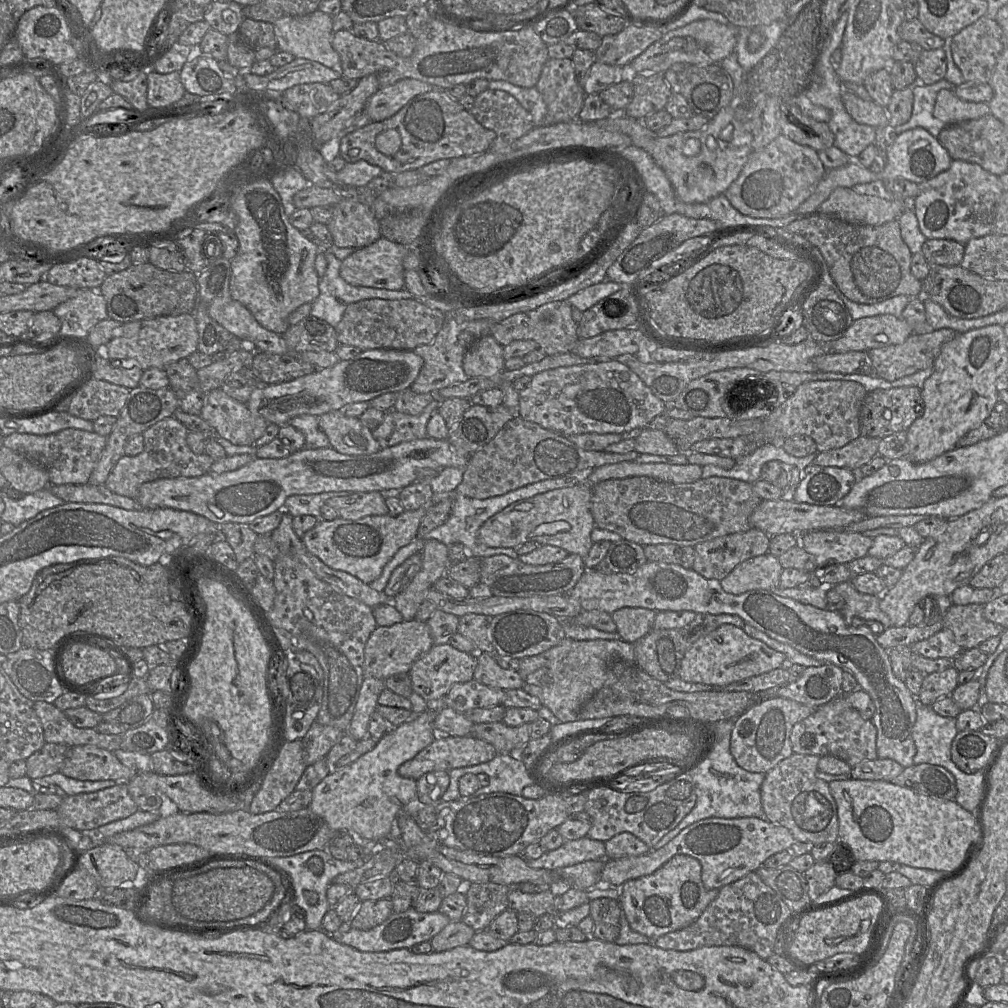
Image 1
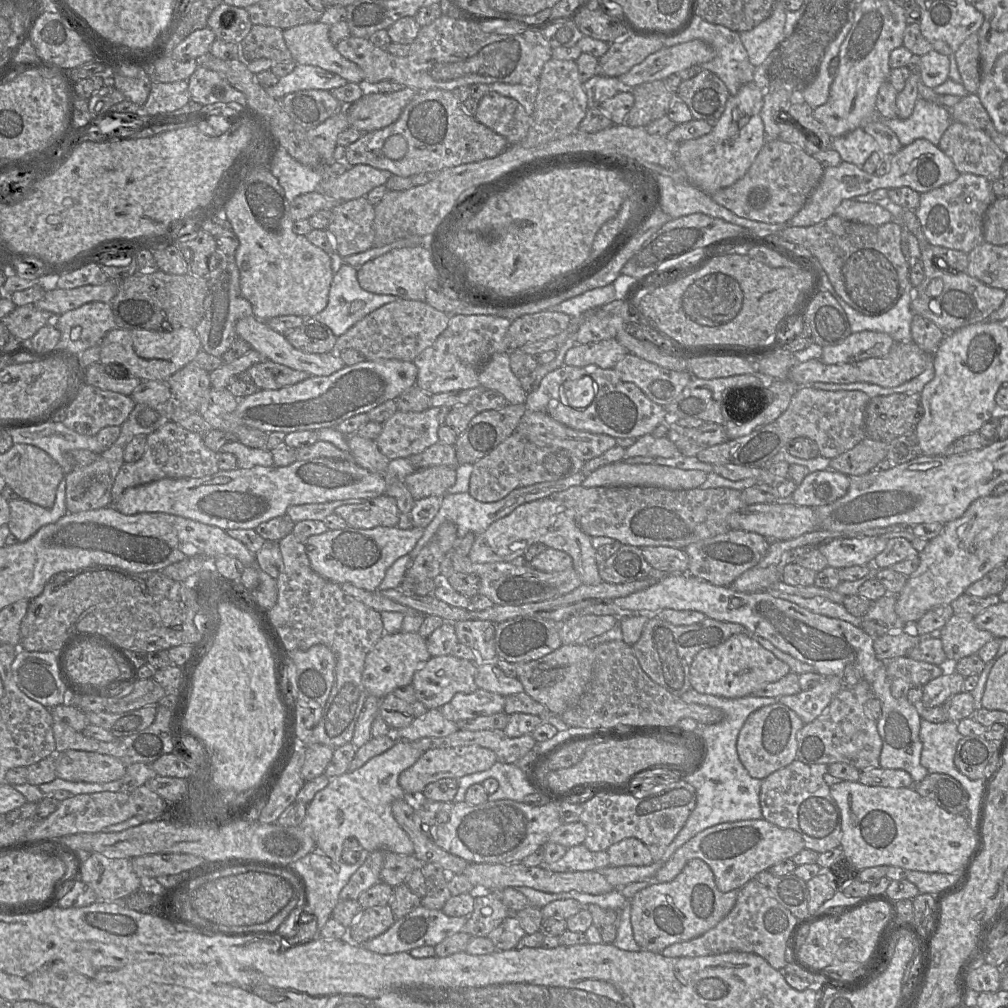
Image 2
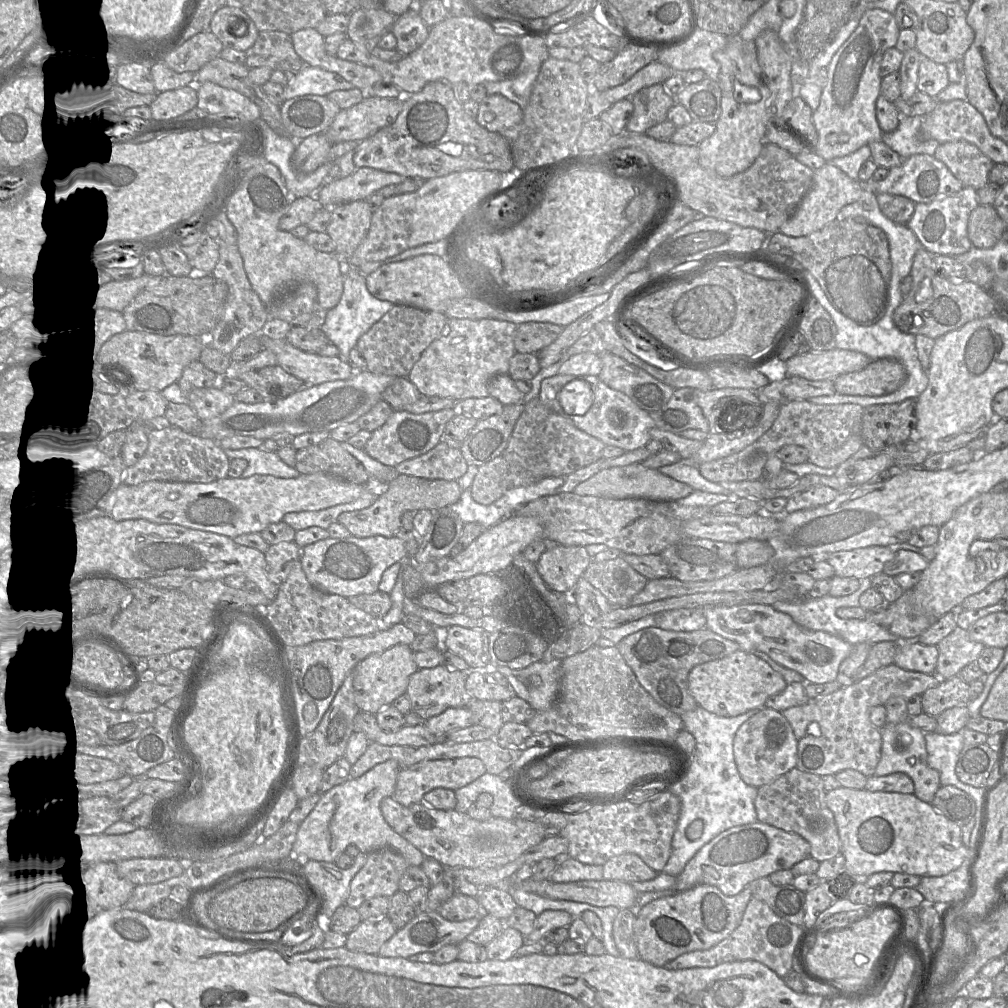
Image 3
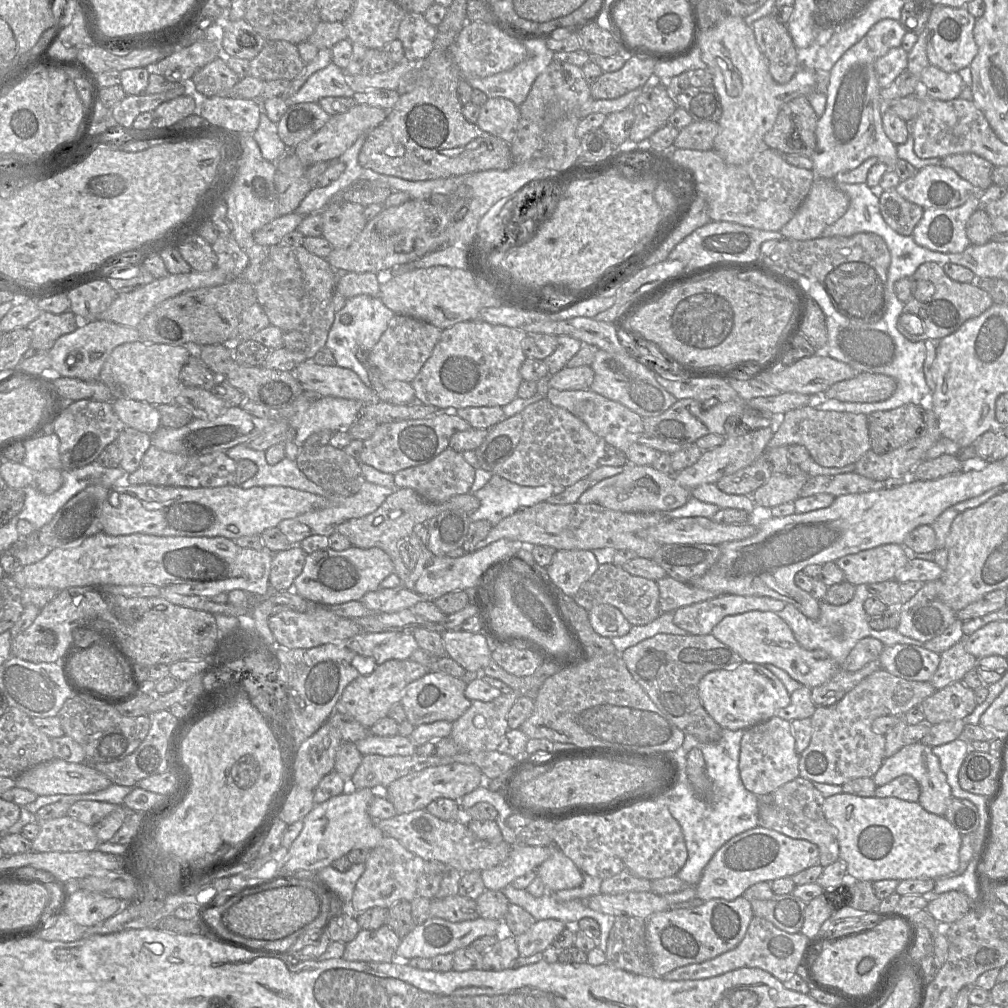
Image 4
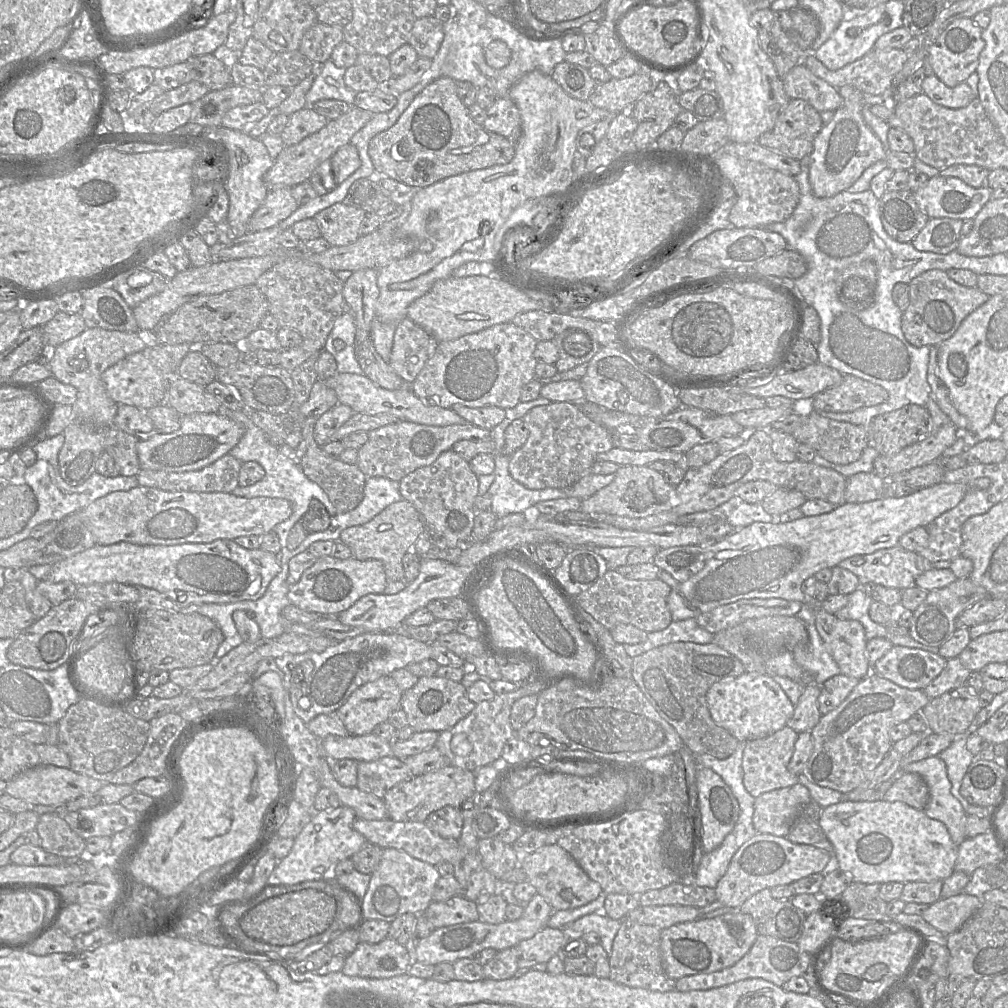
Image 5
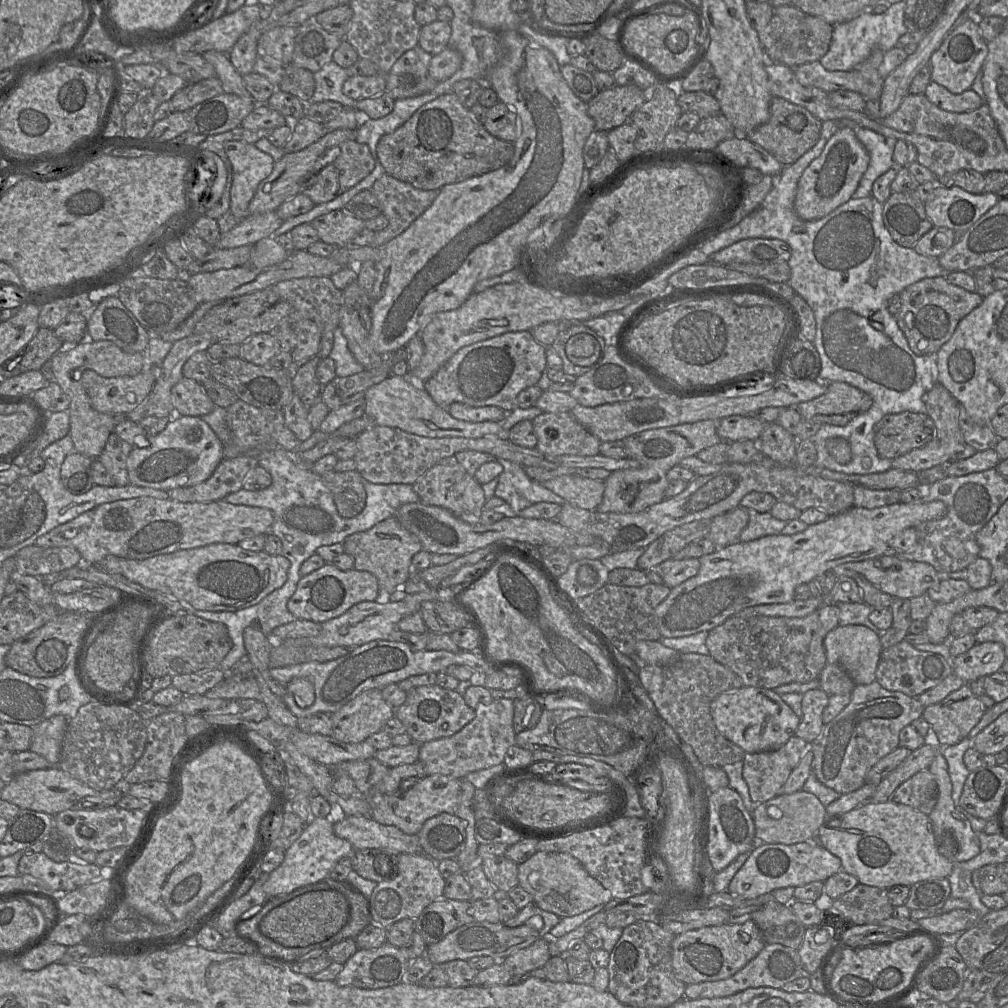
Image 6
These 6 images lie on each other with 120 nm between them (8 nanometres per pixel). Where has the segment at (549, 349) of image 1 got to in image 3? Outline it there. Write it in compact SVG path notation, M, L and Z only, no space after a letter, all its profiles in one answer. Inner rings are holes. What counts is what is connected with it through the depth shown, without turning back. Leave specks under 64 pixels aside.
M524 322L517 326L514 346L519 353L537 353L555 341L563 331L562 326L550 322Z

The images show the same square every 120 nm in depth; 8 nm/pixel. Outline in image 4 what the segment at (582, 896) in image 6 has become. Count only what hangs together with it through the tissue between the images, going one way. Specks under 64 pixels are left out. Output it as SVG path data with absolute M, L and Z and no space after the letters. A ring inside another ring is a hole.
M554 844L549 858L537 868L537 876L545 884L545 894L580 887L583 883L581 870Z

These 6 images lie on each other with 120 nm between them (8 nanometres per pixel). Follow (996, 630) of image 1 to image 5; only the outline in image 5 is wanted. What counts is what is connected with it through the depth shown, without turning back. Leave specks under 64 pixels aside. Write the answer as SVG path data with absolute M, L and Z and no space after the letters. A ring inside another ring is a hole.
M958 657L947 659L942 672L924 688L926 695L936 698L955 688L966 685L971 671L965 668Z

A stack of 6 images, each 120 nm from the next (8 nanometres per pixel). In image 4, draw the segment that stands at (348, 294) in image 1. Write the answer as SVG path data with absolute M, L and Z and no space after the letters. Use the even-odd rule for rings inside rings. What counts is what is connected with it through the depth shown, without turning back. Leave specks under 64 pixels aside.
M362 294L346 299L345 306L335 313L326 341L326 347L333 353L336 365L351 369L365 385L371 386L368 366L357 359L356 352L359 348L370 352L387 329L389 321L394 315L395 313L379 297Z

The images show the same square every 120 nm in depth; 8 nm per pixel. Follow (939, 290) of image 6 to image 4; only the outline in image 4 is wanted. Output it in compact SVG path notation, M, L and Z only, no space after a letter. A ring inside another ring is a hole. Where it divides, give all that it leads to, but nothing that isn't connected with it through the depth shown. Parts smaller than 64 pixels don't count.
M935 262L919 266L911 279L911 295L898 319L898 330L912 342L939 341L956 332L967 320L980 316L994 303L991 296L973 283L952 280Z

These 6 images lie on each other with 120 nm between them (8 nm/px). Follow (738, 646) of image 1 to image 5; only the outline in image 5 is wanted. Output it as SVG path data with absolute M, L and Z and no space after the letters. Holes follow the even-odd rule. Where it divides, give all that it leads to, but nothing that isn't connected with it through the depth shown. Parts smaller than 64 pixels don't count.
M750 672L713 684L706 693L706 703L714 722L741 742L763 738L782 729L795 708L772 676Z

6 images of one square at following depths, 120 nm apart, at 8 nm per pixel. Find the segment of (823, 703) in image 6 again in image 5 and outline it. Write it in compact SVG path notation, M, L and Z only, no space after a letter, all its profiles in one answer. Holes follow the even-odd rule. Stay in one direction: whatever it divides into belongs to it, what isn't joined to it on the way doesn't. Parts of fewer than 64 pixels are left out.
M816 684L805 685L794 708L793 716L787 722L788 727L797 733L812 731L822 716L818 706L820 692L821 686Z

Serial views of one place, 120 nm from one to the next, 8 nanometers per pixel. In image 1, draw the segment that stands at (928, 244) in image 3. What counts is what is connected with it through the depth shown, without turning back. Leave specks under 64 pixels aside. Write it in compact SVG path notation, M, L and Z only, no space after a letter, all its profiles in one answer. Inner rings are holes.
M952 160L946 171L919 185L919 194L912 200L919 229L927 239L949 239L966 245L973 238L993 233L995 209L1004 190L999 176L996 176L975 163Z

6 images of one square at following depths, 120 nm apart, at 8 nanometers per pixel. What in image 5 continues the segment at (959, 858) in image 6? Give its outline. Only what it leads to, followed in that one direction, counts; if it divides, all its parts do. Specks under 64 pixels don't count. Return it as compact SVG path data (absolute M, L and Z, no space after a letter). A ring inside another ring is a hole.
M932 756L900 767L898 774L918 773L928 785L930 799L924 809L926 815L943 822L956 845L966 836L967 813L959 800L952 794L952 783L948 778L947 766L939 756Z

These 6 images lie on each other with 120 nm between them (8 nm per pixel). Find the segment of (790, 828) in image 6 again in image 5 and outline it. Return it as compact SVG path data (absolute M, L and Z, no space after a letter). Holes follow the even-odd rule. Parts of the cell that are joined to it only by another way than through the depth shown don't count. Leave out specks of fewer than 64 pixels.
M800 782L755 798L753 824L757 833L786 837L804 805L812 800Z

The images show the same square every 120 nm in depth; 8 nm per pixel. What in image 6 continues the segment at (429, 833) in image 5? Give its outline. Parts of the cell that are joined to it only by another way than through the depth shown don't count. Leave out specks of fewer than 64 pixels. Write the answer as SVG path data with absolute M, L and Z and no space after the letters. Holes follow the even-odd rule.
M337 814L332 819L335 835L349 841L354 850L378 848L407 854L423 853L418 835L408 835L395 826L380 824L371 816Z

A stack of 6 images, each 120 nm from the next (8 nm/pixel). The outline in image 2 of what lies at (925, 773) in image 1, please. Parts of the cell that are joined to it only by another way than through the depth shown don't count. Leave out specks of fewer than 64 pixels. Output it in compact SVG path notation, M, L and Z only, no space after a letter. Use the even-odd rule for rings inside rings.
M929 773L913 788L922 797L934 800L940 807L953 814L965 815L969 794L962 784L944 773Z

